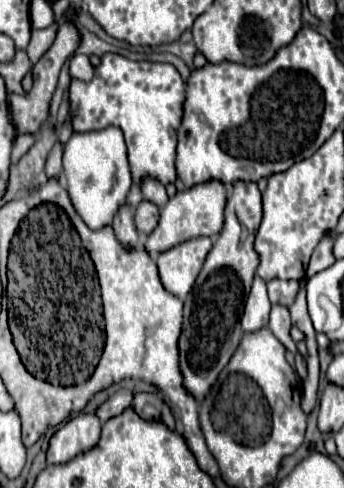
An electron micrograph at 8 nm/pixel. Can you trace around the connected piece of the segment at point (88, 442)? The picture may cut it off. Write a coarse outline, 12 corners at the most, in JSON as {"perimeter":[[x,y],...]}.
{"perimeter":[[75,414],[49,438],[47,464],[97,444],[101,422]]}

